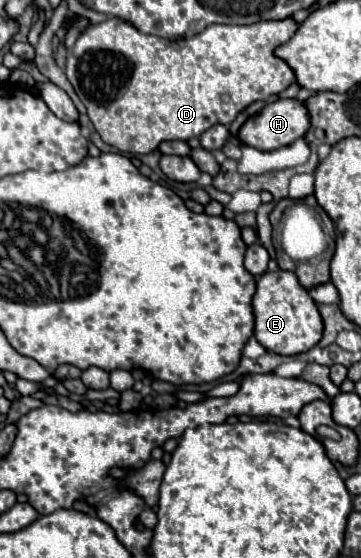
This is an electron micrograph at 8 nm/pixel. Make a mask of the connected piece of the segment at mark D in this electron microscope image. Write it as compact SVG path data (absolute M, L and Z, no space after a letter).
M107 18L101 24L89 26L87 30L81 32L81 36L77 38L73 50L67 56L67 78L73 84L77 96L81 98L81 102L87 108L87 116L93 122L95 130L99 132L99 136L103 138L103 142L119 148L121 152L129 152L129 154L149 154L153 150L157 150L159 142L163 140L189 140L193 136L201 136L207 128L211 128L213 124L225 124L229 126L235 116L245 110L251 102L255 100L267 100L271 94L279 94L283 92L289 84L295 82L295 72L289 68L289 64L281 58L275 56L275 48L289 42L291 36L297 32L299 24L293 18L283 18L283 20L275 20L275 22L255 22L251 26L229 26L229 24L211 24L207 26L201 34L191 36L191 38L181 38L181 40L167 40L167 38L159 38L159 36L151 36L151 34L143 34L139 30L135 30L131 24L119 20L119 18Z

